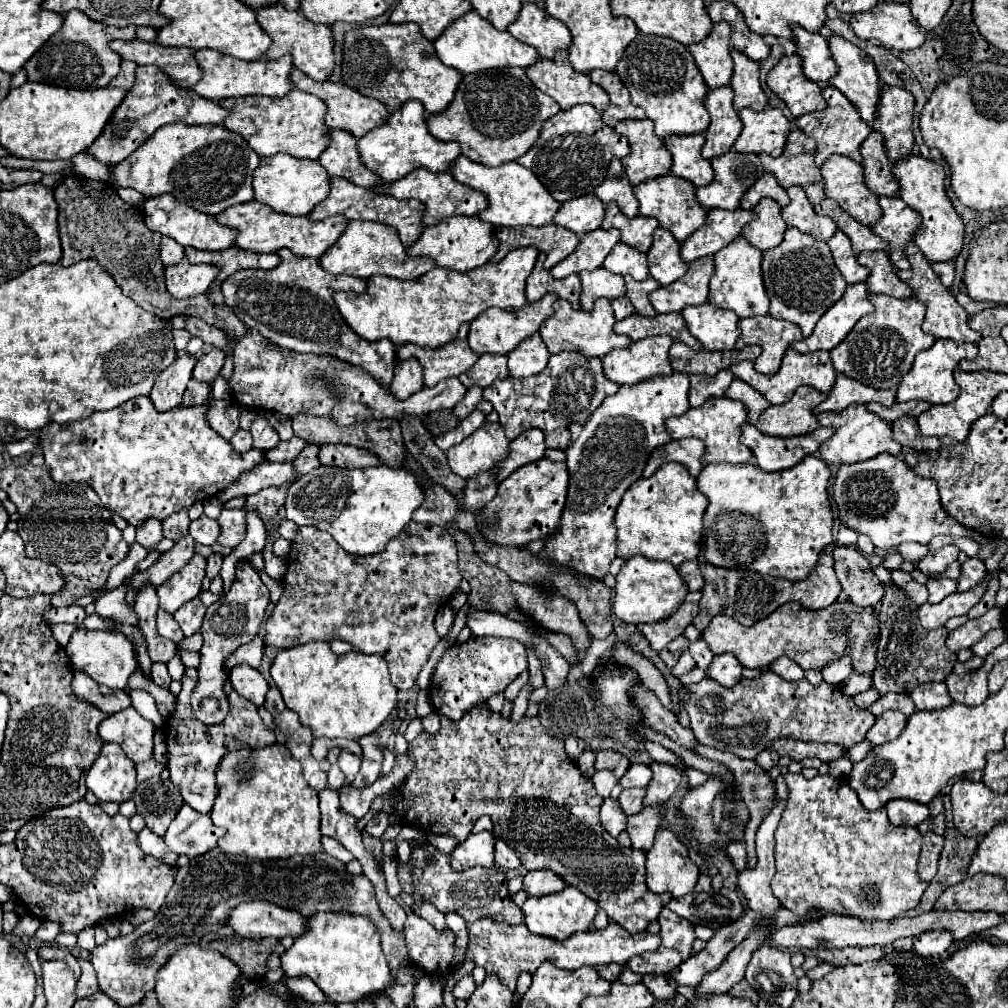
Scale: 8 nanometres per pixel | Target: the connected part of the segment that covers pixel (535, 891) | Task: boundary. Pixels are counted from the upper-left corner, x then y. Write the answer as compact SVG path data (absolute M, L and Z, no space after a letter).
M530 871L524 877L524 885L522 891L532 897L532 895L550 895L550 893L558 893L562 891L566 885L562 883L562 879L558 879L558 875L554 875L552 871Z

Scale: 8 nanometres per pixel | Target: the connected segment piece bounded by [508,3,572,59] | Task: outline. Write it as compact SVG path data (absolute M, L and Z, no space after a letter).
M534 3L522 5L520 17L508 27L508 33L526 45L532 45L542 59L554 59L554 53L558 49L568 49L572 41L568 27Z

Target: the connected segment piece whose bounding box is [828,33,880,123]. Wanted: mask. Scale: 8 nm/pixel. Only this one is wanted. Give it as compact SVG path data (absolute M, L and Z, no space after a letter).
M836 33L830 35L828 47L830 47L830 53L832 53L834 61L838 63L838 71L836 71L836 75L828 83L838 87L848 97L848 101L854 107L858 107L860 117L866 123L870 123L876 117L876 105L878 105L878 97L880 97L880 77L878 77L878 71L876 71L874 63L866 57L866 53L862 49L858 49L856 45L852 45L850 41L842 39Z

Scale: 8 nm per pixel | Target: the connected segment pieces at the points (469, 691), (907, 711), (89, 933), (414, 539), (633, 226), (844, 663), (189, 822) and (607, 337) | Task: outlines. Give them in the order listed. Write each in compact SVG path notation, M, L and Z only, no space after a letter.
M472 635L466 643L452 645L440 659L428 687L430 703L438 715L444 713L448 719L462 719L470 707L476 707L498 691L504 691L522 671L528 671L528 661L526 647L522 647L520 641Z
M886 693L882 695L872 707L870 711L880 717L884 711L890 711L890 709L896 709L896 711L902 711L904 715L912 715L916 711L912 699L906 695L906 693Z
M86 927L78 933L78 945L84 949L84 951L92 951L96 947L94 943L94 927Z
M412 521L402 535L392 539L378 555L348 555L342 551L342 547L338 547L330 533L316 527L300 527L296 539L292 541L288 569L282 579L284 593L264 625L264 645L280 651L308 641L342 639L362 653L384 657L388 661L394 687L408 691L416 683L416 677L428 661L430 651L440 641L438 633L434 631L436 611L460 587L460 579L462 575L458 571L454 539L442 527L430 523Z
M608 203L602 227L604 229L612 229L612 227L620 229L622 243L646 253L652 245L652 233L658 227L658 221L652 217L642 217L642 215L630 219L618 211L616 203Z
M842 657L834 663L830 663L830 667L826 667L822 671L822 679L828 683L828 685L838 685L842 683L846 677L850 675L850 657Z
M184 805L178 811L176 819L170 823L164 835L164 843L178 855L194 859L214 849L218 839L224 837L224 833L226 833L224 829L212 823L210 815L198 813L190 805Z
M556 299L552 309L554 313L540 325L540 331L538 331L550 353L560 353L570 349L570 351L580 351L586 357L604 357L608 351L616 347L626 347L632 343L630 337L614 333L612 325L616 323L616 319L608 299L596 299L592 311L582 311L582 309L574 311L570 303L566 303L564 299Z

